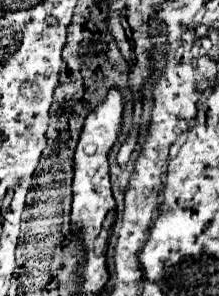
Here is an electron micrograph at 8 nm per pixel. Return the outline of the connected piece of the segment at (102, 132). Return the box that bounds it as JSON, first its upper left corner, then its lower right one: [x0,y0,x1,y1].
[71,88,123,264]

